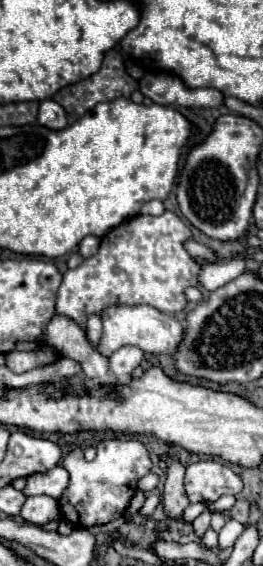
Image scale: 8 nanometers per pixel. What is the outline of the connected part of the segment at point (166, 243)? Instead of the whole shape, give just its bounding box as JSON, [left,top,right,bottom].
[56,212,198,328]

